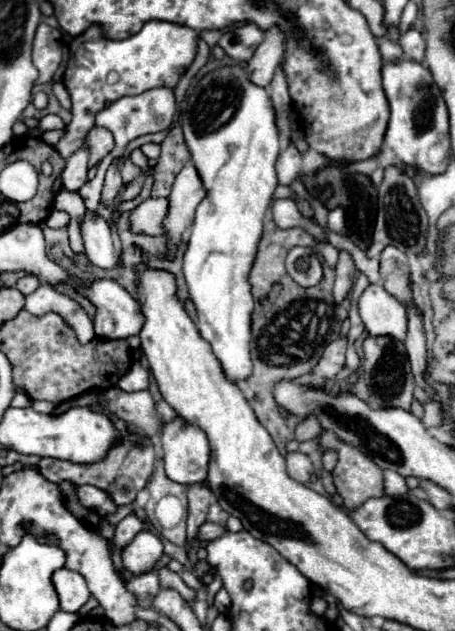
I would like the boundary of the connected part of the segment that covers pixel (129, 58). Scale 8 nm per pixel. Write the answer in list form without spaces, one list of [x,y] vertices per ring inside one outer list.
[[[147,21],[139,33],[123,41],[111,41],[101,35],[97,25],[91,25],[69,45],[71,57],[65,69],[63,85],[71,95],[71,123],[63,139],[55,145],[63,159],[69,159],[83,147],[85,133],[95,125],[95,115],[107,105],[125,95],[139,95],[157,85],[177,85],[181,75],[193,63],[197,53],[197,33],[185,25],[169,21]]]

